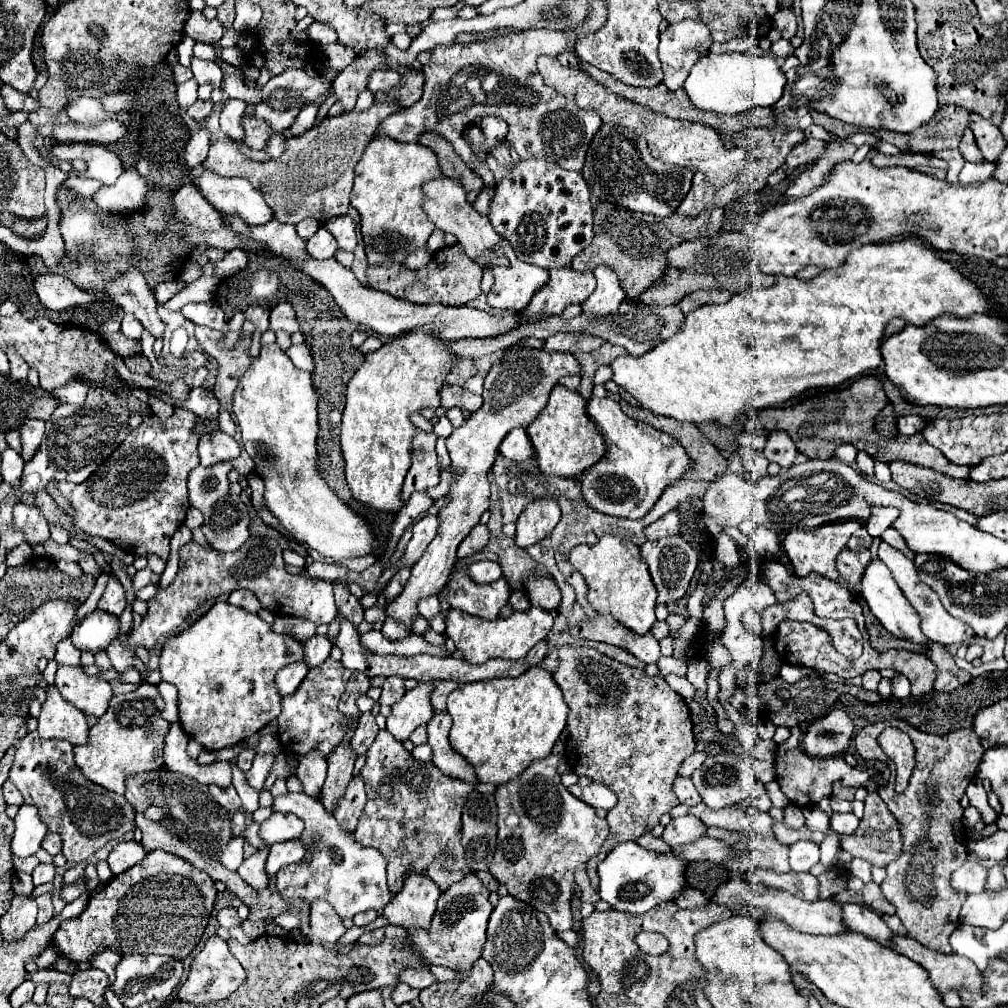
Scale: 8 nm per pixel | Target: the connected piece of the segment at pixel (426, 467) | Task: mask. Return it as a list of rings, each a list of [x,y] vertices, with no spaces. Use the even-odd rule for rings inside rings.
[[[416,429],[412,437],[412,467],[402,485],[402,501],[406,503],[414,491],[426,491],[438,485],[438,459],[436,459],[436,435]]]

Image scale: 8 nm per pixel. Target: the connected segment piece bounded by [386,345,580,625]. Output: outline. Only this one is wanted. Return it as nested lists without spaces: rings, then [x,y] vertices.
[[[520,345],[508,347],[498,361],[492,363],[486,381],[484,381],[484,405],[464,421],[462,427],[454,429],[446,441],[450,459],[452,459],[452,473],[454,481],[446,493],[448,503],[438,511],[440,529],[434,541],[424,551],[422,559],[412,567],[412,575],[404,585],[404,591],[398,595],[394,603],[388,605],[388,615],[412,625],[414,617],[418,615],[416,603],[422,597],[436,595],[446,583],[452,567],[456,565],[458,545],[462,539],[472,531],[472,527],[480,521],[482,513],[490,505],[490,485],[488,485],[488,471],[498,455],[500,441],[508,435],[514,427],[526,427],[534,421],[534,417],[544,409],[552,387],[558,383],[562,375],[578,375],[580,365],[572,355],[554,353],[544,349],[526,349]]]

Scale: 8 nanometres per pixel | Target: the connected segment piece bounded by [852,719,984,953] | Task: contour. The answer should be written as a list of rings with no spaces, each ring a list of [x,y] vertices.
[[[878,721],[866,725],[854,735],[852,743],[858,755],[867,760],[879,760],[889,764],[885,753],[876,743],[876,737],[890,725],[906,731],[916,747],[916,767],[906,787],[906,793],[896,795],[894,790],[895,770],[892,767],[890,781],[880,787],[880,797],[900,823],[902,855],[894,863],[886,865],[886,879],[880,885],[884,897],[896,907],[896,915],[902,919],[908,937],[922,945],[942,945],[944,953],[950,953],[948,937],[960,925],[960,907],[966,899],[962,891],[950,887],[950,875],[968,861],[966,833],[962,825],[960,797],[966,793],[972,777],[976,777],[984,747],[972,729],[952,731],[948,735],[928,735],[914,729],[906,721]]]

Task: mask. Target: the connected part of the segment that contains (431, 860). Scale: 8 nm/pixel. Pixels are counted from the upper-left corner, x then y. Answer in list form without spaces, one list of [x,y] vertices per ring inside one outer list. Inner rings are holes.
[[[380,731],[376,735],[376,741],[372,743],[372,747],[366,753],[366,763],[360,771],[360,775],[366,783],[368,803],[360,815],[358,827],[354,831],[354,839],[362,847],[374,847],[374,849],[382,851],[382,855],[388,861],[388,889],[390,889],[390,893],[400,891],[404,871],[408,867],[414,867],[418,873],[428,875],[432,881],[436,881],[440,885],[442,891],[448,889],[458,879],[462,879],[466,873],[470,873],[470,869],[464,861],[464,849],[460,843],[460,839],[462,839],[460,815],[462,815],[462,807],[472,791],[470,783],[442,775],[440,769],[436,765],[432,765],[432,761],[422,763],[422,761],[414,759],[402,747],[402,743],[396,741],[394,735],[390,735],[388,731]]]

